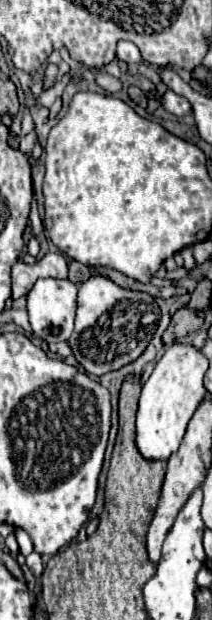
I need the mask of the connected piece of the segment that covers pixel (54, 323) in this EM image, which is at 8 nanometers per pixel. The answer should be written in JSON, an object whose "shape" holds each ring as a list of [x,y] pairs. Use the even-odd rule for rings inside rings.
{"shape":[[[53,277],[37,279],[33,289],[27,293],[27,311],[33,335],[47,343],[59,343],[71,337],[75,309],[77,309],[77,285],[71,283],[69,279],[53,279]]]}

